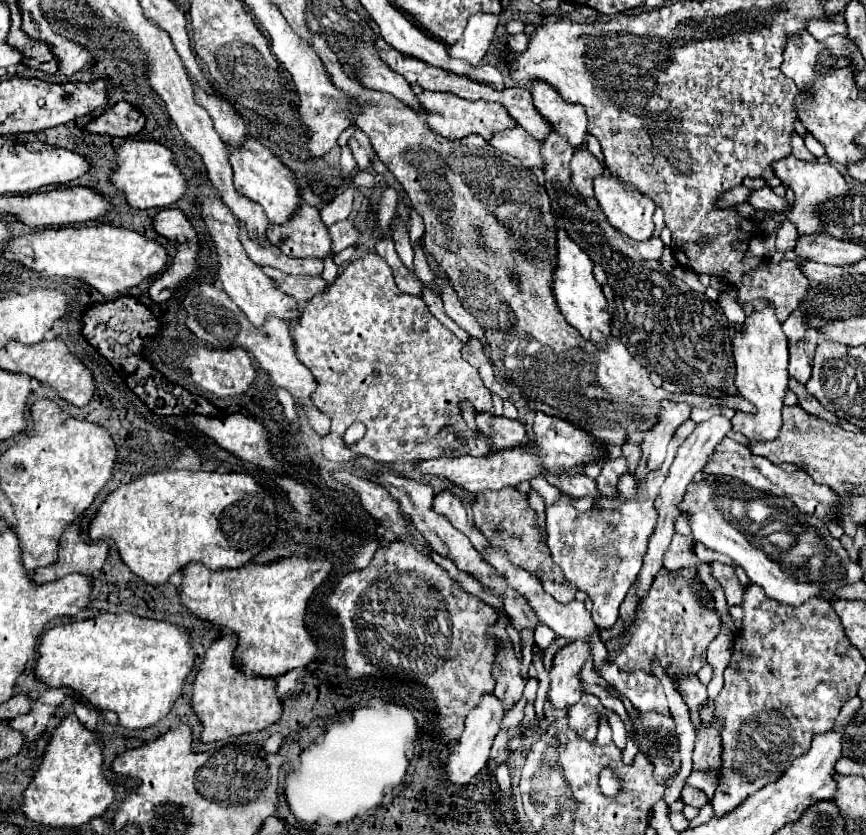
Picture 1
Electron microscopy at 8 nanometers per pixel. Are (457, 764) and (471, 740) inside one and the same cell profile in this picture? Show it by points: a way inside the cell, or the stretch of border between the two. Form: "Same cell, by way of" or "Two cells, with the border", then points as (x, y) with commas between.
Same cell, by way of (465, 752)

